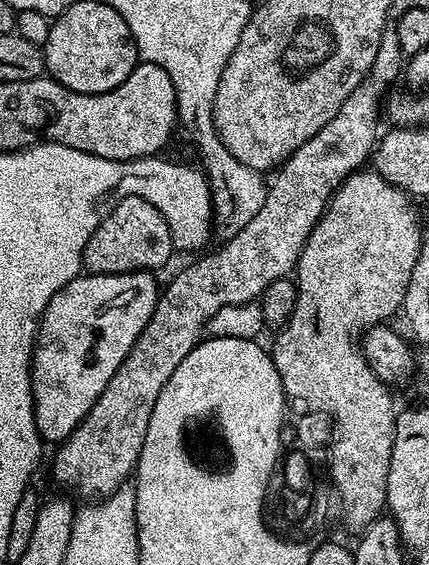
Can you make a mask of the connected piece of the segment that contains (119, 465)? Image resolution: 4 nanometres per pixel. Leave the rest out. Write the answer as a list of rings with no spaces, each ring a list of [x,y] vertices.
[[[389,21],[384,26],[382,41],[368,75],[358,89],[346,97],[342,109],[280,164],[267,184],[266,201],[250,225],[232,239],[221,242],[217,251],[196,257],[201,259],[194,260],[168,284],[163,284],[154,313],[138,341],[134,341],[126,361],[118,365],[118,373],[110,377],[110,385],[102,389],[102,397],[98,397],[72,436],[55,448],[52,475],[58,482],[77,491],[84,501],[104,499],[129,482],[142,453],[146,425],[150,425],[150,413],[154,413],[154,401],[158,401],[162,385],[166,385],[170,373],[182,365],[182,357],[201,342],[208,319],[214,317],[218,309],[255,303],[270,284],[289,278],[295,272],[302,249],[314,225],[328,210],[333,193],[353,171],[367,164],[364,162],[367,159],[369,162],[375,152],[382,135],[382,104],[389,94],[388,86],[401,78],[405,62],[396,24]]]

